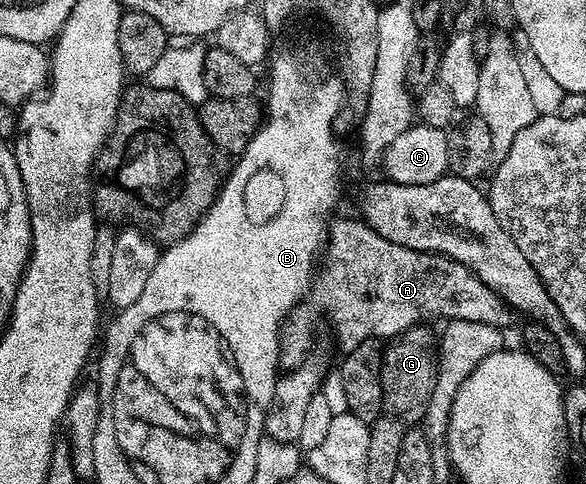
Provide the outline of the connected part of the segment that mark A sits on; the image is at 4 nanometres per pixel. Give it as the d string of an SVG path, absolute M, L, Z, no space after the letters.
M335 219L314 283L304 302L299 303L282 325L278 362L283 373L297 372L303 367L314 348L314 331L325 316L334 327L341 351L347 353L365 340L386 342L415 324L434 322L430 320L441 316L446 322L472 320L506 330L514 320L513 315L510 305L460 262L388 242L388 238L380 238L361 219Z

